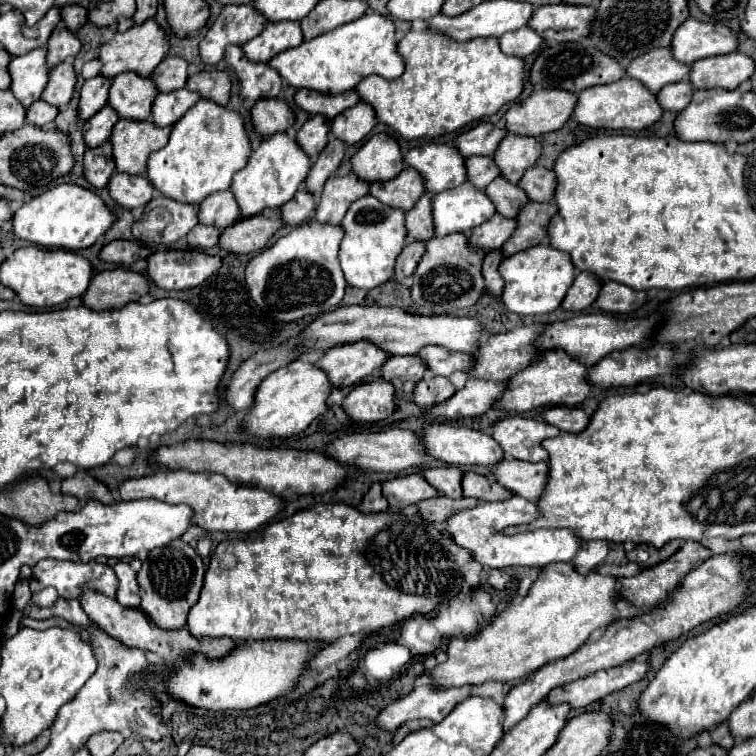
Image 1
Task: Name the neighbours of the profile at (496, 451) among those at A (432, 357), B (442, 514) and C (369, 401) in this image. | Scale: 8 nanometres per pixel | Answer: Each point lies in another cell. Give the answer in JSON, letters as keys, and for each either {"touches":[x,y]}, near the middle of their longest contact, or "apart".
{"A":"apart","B":"apart","C":"apart"}

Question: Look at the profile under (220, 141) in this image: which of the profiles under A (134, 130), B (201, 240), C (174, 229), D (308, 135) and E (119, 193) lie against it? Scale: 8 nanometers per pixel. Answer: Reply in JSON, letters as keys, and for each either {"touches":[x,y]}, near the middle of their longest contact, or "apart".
{"A":{"touches":[157,149]},"B":"apart","C":{"touches":[183,202]},"D":"apart","E":{"touches":[150,183]}}

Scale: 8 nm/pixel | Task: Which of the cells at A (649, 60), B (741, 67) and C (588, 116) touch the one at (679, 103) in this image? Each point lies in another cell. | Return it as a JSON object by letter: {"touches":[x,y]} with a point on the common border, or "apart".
{"A":{"touches":[670,83]},"B":{"touches":[691,84]},"C":{"touches":[658,103]}}

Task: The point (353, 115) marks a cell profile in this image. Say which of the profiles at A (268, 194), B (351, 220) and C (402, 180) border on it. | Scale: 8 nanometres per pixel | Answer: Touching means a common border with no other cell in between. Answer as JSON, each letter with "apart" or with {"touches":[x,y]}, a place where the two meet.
{"A":"apart","B":"apart","C":"apart"}

